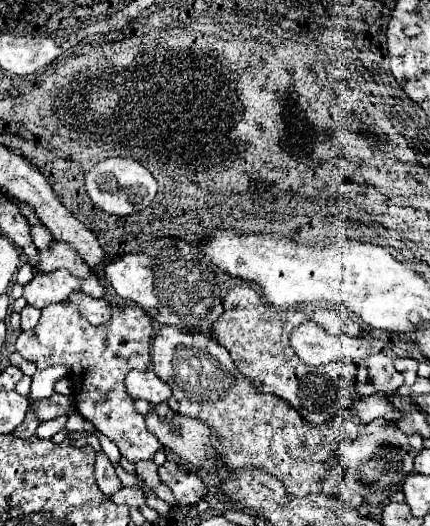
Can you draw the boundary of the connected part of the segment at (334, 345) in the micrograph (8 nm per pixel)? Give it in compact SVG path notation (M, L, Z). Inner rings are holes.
M312 320L294 328L290 342L300 360L310 366L328 364L340 358L350 358L354 364L360 364L364 358L372 356L372 346L366 340L366 334L332 336L316 326Z

